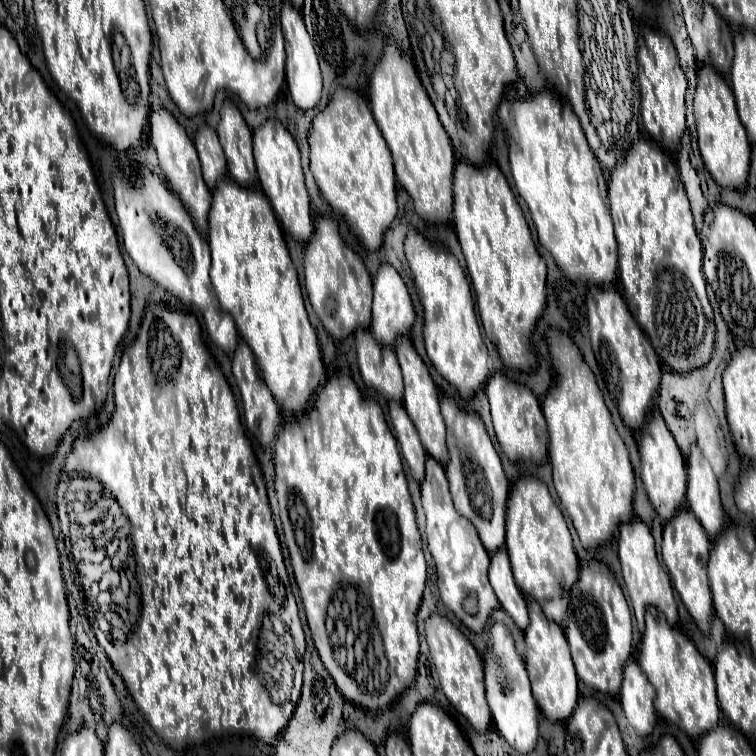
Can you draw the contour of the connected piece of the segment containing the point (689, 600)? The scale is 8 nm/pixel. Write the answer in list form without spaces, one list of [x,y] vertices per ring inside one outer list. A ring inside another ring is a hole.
[[[680,508],[672,520],[664,526],[664,542],[662,542],[662,560],[670,572],[670,580],[674,588],[678,590],[684,606],[696,620],[696,624],[702,628],[704,634],[710,630],[710,616],[712,616],[712,594],[708,588],[708,576],[706,576],[706,564],[708,564],[708,552],[710,552],[710,540],[704,528],[700,528],[700,520],[692,516],[688,508]]]

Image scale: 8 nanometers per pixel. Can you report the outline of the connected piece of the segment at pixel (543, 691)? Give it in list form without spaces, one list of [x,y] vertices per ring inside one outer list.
[[[526,598],[530,612],[530,626],[524,632],[526,638],[526,670],[532,682],[532,694],[544,712],[544,716],[552,722],[564,722],[576,708],[578,702],[578,676],[574,670],[574,662],[570,656],[568,640],[560,624],[548,620],[540,610],[540,604],[534,598]]]

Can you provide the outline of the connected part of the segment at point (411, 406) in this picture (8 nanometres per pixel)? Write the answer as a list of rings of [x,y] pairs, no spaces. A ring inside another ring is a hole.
[[[400,336],[394,344],[394,350],[396,350],[396,356],[400,360],[402,374],[404,374],[404,408],[408,412],[408,416],[412,418],[426,452],[432,454],[432,458],[436,458],[440,464],[444,464],[444,460],[448,460],[448,452],[444,448],[444,444],[446,444],[446,426],[444,426],[444,418],[442,418],[440,406],[438,406],[438,398],[440,398],[438,388],[432,382],[426,364],[422,362],[418,352],[414,350],[410,338]]]

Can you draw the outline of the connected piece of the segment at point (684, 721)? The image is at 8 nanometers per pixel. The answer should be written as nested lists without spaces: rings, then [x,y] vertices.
[[[654,608],[646,610],[646,630],[638,650],[638,664],[656,688],[654,706],[662,718],[676,724],[694,738],[718,724],[720,708],[710,662],[698,652],[696,644],[684,632],[670,626],[666,616],[658,614]]]

